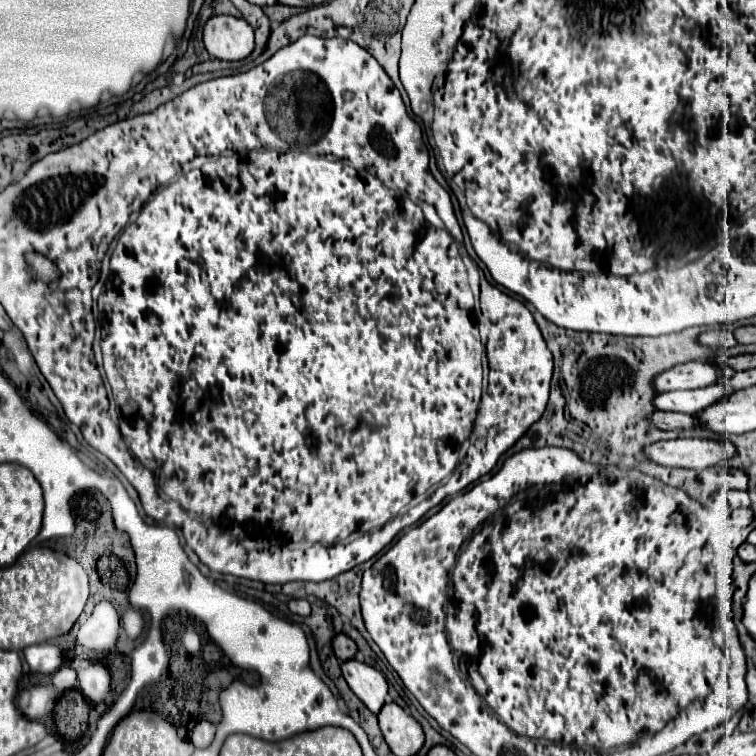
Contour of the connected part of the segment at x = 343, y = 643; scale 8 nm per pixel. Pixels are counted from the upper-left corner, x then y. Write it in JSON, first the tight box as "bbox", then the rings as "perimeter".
{"bbox":[333,634,357,662],"perimeter":[[[337,634],[333,638],[333,652],[335,656],[341,660],[341,662],[347,662],[347,660],[353,660],[355,654],[357,654],[357,644],[345,636],[345,634]]]}

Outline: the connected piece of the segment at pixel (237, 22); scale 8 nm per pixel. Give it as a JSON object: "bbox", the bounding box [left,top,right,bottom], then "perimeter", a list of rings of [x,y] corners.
{"bbox":[203,16,255,62],"perimeter":[[[213,16],[205,24],[203,42],[213,58],[235,62],[247,58],[255,48],[253,28],[243,18]]]}

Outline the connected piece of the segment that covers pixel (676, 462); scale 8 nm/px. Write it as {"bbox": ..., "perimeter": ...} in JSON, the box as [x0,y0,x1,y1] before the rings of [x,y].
{"bbox":[647,438,735,470],"perimeter":[[[679,438],[647,446],[647,456],[661,466],[677,466],[691,470],[705,470],[735,456],[735,444],[725,440]]]}

